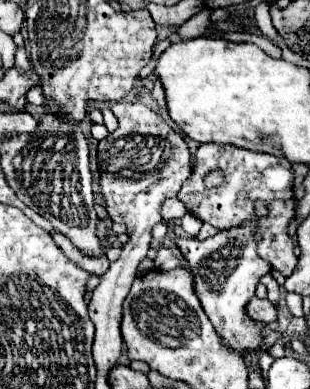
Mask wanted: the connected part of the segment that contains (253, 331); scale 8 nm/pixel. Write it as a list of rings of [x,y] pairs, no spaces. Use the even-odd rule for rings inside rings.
[[[257,217],[249,223],[241,223],[239,227],[221,229],[217,235],[205,241],[187,237],[175,239],[175,245],[189,261],[197,297],[215,331],[235,351],[249,349],[255,353],[263,345],[263,325],[245,315],[245,303],[255,295],[259,279],[271,271],[271,265],[265,263],[257,253]]]

